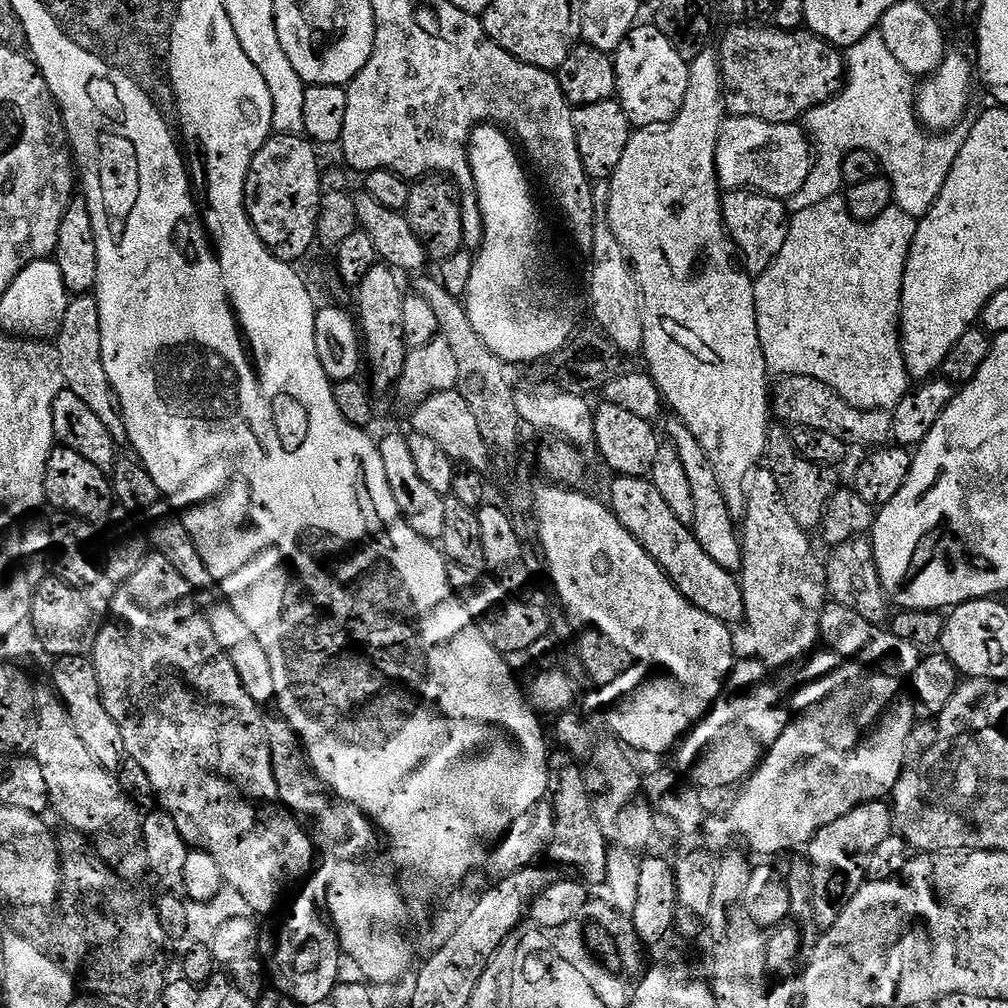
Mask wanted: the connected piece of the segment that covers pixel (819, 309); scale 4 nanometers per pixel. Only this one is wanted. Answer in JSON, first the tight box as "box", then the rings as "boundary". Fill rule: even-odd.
{"box":[755,195,917,412],"boundary":[[[843,195],[828,196],[817,204],[808,204],[800,213],[793,215],[788,221],[786,242],[782,242],[782,250],[772,259],[772,265],[755,277],[756,289],[756,321],[758,322],[758,338],[762,346],[762,354],[768,363],[769,373],[777,377],[809,376],[826,386],[830,386],[850,406],[862,410],[882,410],[887,412],[898,406],[902,398],[910,390],[910,377],[904,365],[904,355],[900,349],[900,299],[902,298],[902,282],[906,262],[910,254],[910,246],[914,242],[917,217],[906,214],[901,208],[890,207],[878,218],[867,222],[855,220],[848,213],[848,202]]]}

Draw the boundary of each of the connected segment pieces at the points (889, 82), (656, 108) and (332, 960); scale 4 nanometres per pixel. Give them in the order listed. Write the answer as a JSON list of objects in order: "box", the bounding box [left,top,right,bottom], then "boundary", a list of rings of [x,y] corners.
[{"box":[802,34,964,183],"boundary":[[[879,34],[853,44],[846,52],[846,83],[840,93],[833,100],[805,112],[802,117],[803,127],[814,145],[815,169],[835,171],[846,154],[854,150],[874,150],[876,130],[896,130],[906,132],[904,136],[914,144],[924,142],[920,152],[924,150],[926,158],[936,164],[932,166],[934,182],[944,183],[964,144],[964,136],[956,130],[943,134],[925,130],[916,116],[917,91],[914,78],[898,63],[898,58],[886,50],[886,42]]]},{"box":[614,23,689,129],"boundary":[[[641,23],[624,39],[614,56],[620,105],[637,129],[667,124],[678,114],[688,85],[689,61],[678,54],[672,39],[655,23]]]},{"box":[266,900,342,1004],"boundary":[[[300,900],[284,917],[280,920],[280,929],[272,936],[272,945],[268,948],[268,956],[266,955],[266,968],[270,973],[272,980],[277,989],[289,1000],[300,1004],[320,1004],[331,997],[335,990],[340,975],[340,960],[342,961],[342,949],[338,943],[337,933],[334,931],[333,925],[329,923],[321,912],[315,908],[308,900]]]}]

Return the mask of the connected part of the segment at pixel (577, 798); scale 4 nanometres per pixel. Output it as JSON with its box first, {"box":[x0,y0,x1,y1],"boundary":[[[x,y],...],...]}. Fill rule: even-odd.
{"box":[546,750,610,873],"boundary":[[[563,750],[553,751],[549,755],[548,796],[552,800],[553,810],[556,811],[556,821],[552,828],[550,824],[550,835],[546,840],[546,856],[553,860],[549,861],[561,869],[568,868],[573,873],[579,868],[607,868],[610,863],[610,845],[602,838],[598,822],[594,822],[584,781],[584,769],[577,757],[570,756]]]}

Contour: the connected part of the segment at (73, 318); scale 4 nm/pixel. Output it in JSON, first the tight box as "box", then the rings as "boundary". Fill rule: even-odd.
{"box":[54,294,128,449],"boundary":[[[80,294],[69,299],[66,318],[59,334],[54,337],[54,346],[58,350],[65,389],[78,394],[78,398],[82,398],[82,402],[86,402],[86,406],[90,406],[90,410],[98,414],[102,426],[106,426],[106,434],[110,434],[117,449],[127,449],[128,431],[120,413],[120,401],[110,386],[110,378],[106,378],[106,366],[102,366],[102,326],[98,318],[98,302],[95,295]]]}

